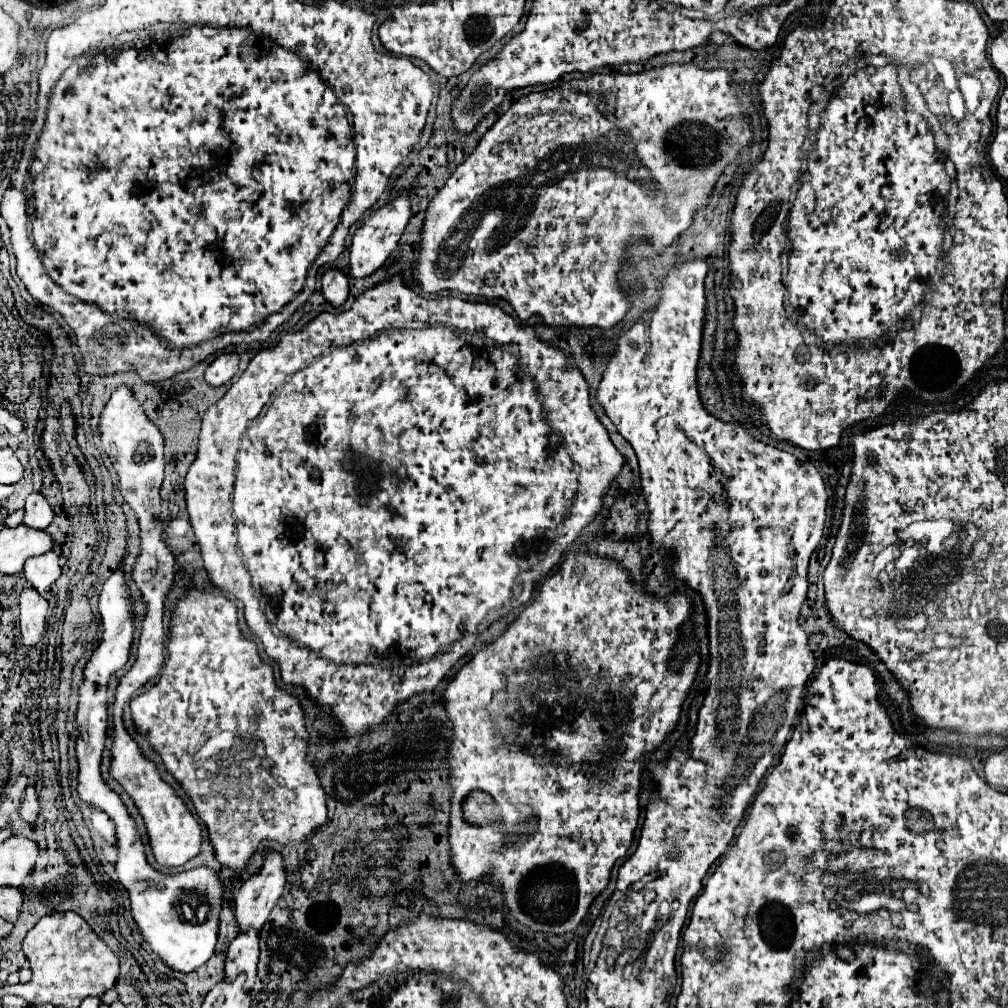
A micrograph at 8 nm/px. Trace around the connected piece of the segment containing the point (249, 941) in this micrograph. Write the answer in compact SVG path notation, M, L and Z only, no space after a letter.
M249 928L229 944L225 962L227 978L235 978L239 972L245 972L247 988L253 988L257 976L257 960L259 960L259 932L255 928Z

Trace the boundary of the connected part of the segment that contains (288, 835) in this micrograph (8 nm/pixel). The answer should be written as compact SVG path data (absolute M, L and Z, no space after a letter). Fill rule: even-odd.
M191 588L189 594L187 594L187 598L181 600L181 602L175 606L175 616L173 616L173 620L171 620L171 634L173 634L173 638L171 638L171 642L169 642L169 646L167 646L169 660L165 662L165 666L163 666L163 670L161 670L159 682L157 682L153 688L149 688L147 692L143 692L143 694L139 694L139 696L135 696L135 698L131 700L133 722L135 722L135 728L137 728L137 730L145 732L145 734L151 738L151 744L155 746L155 750L159 752L159 756L163 758L167 770L169 770L169 772L183 784L183 788L187 790L189 798L191 798L193 804L195 804L195 810L197 810L199 818L207 824L209 838L211 838L211 844L213 844L213 848L215 848L215 858L217 858L221 864L225 864L225 866L229 866L229 868L233 868L233 870L243 870L245 864L249 862L251 854L259 848L259 844L261 844L263 840L269 838L269 840L279 842L279 844L287 844L287 842L291 842L291 840L303 840L303 838L307 838L313 830L317 830L317 828L321 826L321 824L305 824L305 818L315 818L315 800L321 800L321 802L323 802L323 800L325 800L325 792L323 792L323 788L321 788L321 784L319 784L319 780L317 780L317 774L315 774L313 766L305 760L307 730L305 730L303 712L301 712L299 702L297 702L297 698L295 698L293 694L289 694L287 690L277 688L275 678L273 678L273 668L271 668L269 664L265 664L265 662L259 660L255 642L249 642L249 640L243 638L243 634L241 634L239 628L237 628L237 604L229 602L223 594L201 594L201 592L197 592L197 590ZM253 726L255 726L255 732L257 732L259 740L263 742L265 756L259 758L257 754L251 754L249 758L245 758L245 760L239 764L239 772L237 772L237 774L233 774L233 768L227 768L227 770L221 772L219 776L215 776L215 774L211 774L211 772L205 772L203 782L199 782L199 778L197 778L195 754L197 754L200 748L207 742L207 738L211 735L214 736L215 732L221 732L221 730L227 730L227 732L233 732L233 734L247 734ZM259 780L265 780L265 782L269 784L269 790L267 790L267 792L259 792L259 790L257 790Z

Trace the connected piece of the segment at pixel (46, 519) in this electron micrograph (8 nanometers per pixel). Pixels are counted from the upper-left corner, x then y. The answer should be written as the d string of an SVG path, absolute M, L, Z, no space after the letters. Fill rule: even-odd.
M41 492L29 494L29 498L25 502L25 518L23 518L23 522L27 526L31 526L31 528L47 528L53 518L55 518L55 512L49 506L47 498Z

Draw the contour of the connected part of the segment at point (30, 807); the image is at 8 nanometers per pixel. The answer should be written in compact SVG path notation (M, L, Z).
M27 784L25 788L25 798L23 798L23 804L21 804L21 818L25 822L35 822L37 818L37 812L39 812L39 800L37 800L37 792L35 792L35 786L33 784Z

